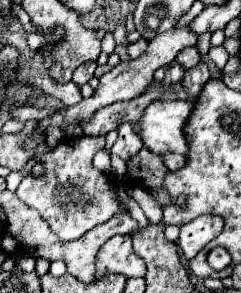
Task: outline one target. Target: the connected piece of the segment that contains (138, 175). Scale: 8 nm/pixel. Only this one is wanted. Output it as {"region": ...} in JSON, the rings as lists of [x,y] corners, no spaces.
{"region":[[[141,148],[131,160],[127,160],[125,176],[129,178],[129,184],[141,186],[163,208],[165,204],[171,202],[169,192],[163,186],[167,172],[169,170],[163,164],[161,156],[155,156],[153,152],[147,152],[147,148]]]}

